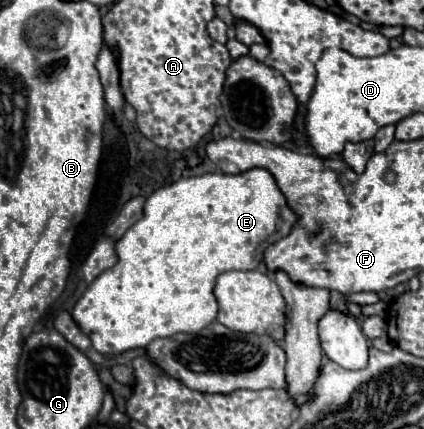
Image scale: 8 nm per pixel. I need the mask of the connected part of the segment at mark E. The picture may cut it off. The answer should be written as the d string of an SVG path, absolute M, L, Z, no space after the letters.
M255 167L239 175L207 173L179 179L147 197L143 217L115 243L117 263L87 287L77 299L71 317L89 335L93 349L103 355L119 355L129 349L147 347L157 337L197 333L217 317L217 299L213 297L217 275L233 269L257 269L263 251L285 237L295 221L297 215L287 207L283 193L267 169Z

